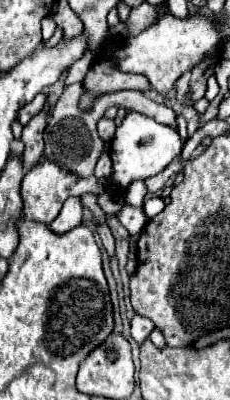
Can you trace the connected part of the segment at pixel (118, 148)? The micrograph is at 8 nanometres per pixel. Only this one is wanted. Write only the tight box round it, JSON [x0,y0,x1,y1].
[111,111,181,191]

